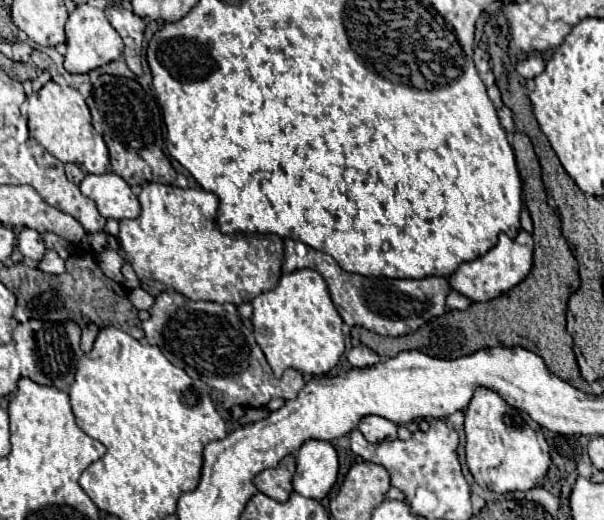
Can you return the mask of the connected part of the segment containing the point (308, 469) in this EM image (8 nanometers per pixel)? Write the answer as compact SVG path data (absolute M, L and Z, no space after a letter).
M309 439L297 453L293 489L311 499L323 499L337 481L339 457L329 441Z

